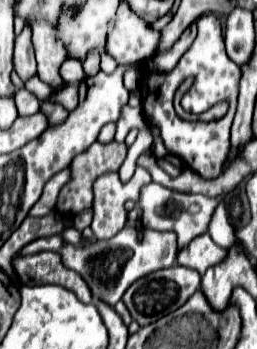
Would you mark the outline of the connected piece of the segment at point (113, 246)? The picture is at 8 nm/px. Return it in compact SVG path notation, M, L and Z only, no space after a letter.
M126 226L122 232L118 232L114 238L110 238L106 242L94 240L92 244L78 246L78 248L74 248L72 244L66 244L60 236L38 238L38 240L26 244L20 250L20 254L28 256L28 254L38 254L42 250L58 252L64 260L64 266L76 270L86 280L94 298L102 298L104 302L110 302L110 306L114 306L134 280L146 276L154 270L170 268L176 262L178 244L176 244L176 238L172 236L172 232L158 232L158 230L148 230L148 228L144 228L140 232L138 226Z

